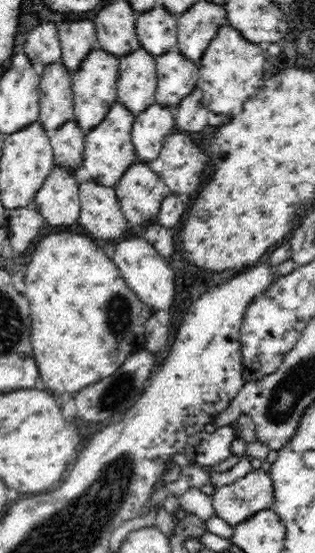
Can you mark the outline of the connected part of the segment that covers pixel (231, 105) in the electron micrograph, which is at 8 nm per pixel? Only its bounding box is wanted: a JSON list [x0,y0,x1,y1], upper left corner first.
[197,25,266,114]

